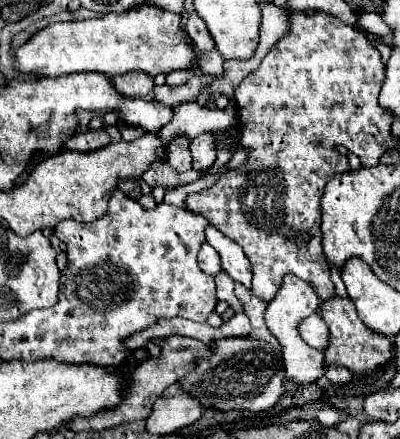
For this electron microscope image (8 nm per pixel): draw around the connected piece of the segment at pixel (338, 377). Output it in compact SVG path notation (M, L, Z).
M323 366L323 376L331 382L331 384L345 384L351 380L351 372L343 366Z

